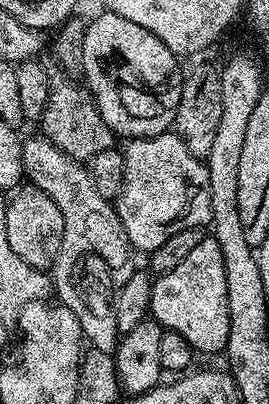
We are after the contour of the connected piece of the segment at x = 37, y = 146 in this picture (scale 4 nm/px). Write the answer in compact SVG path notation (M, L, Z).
M26 138L21 144L21 160L25 166L24 178L32 186L43 189L43 193L47 193L47 197L51 197L51 201L59 205L59 213L63 213L63 245L59 245L59 253L51 268L52 290L55 295L57 291L58 297L61 298L58 299L60 306L71 309L71 313L75 315L75 321L79 321L82 336L86 342L94 350L114 354L121 332L115 321L113 300L117 297L117 291L131 278L135 270L134 252L130 248L127 233L117 216L116 206L110 200L104 199L99 189L95 189L88 170L78 160L67 157L67 153L51 145L49 139Z

